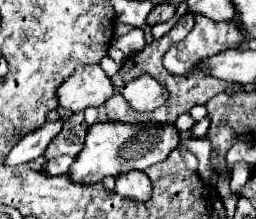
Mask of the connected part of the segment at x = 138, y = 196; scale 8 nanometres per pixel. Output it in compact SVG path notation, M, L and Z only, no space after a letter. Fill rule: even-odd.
M130 170L126 174L120 174L116 178L116 194L124 198L132 198L136 202L146 202L152 192L152 182L146 178L144 172L140 170Z

